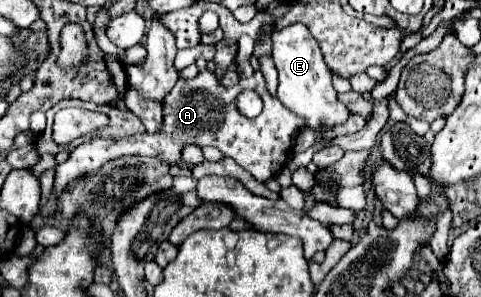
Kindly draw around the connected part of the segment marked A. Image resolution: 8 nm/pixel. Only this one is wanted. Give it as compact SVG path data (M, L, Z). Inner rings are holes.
M206 71L198 73L194 79L178 79L174 89L170 91L170 97L164 101L164 129L156 135L142 133L138 137L122 137L122 139L92 139L88 143L78 145L66 163L60 163L56 167L54 175L54 193L56 199L66 191L66 187L84 177L86 173L96 173L104 163L124 157L124 155L140 155L140 157L158 157L166 163L174 163L180 159L182 145L196 143L198 147L212 145L220 149L224 155L232 157L242 169L246 169L254 179L266 183L272 179L288 161L290 149L292 149L292 135L302 127L302 119L294 117L280 101L268 93L264 77L260 71L254 71L250 79L240 79L234 87L224 87L216 81L216 75ZM244 89L258 91L260 99L264 101L264 109L256 119L248 119L238 111L236 99Z

